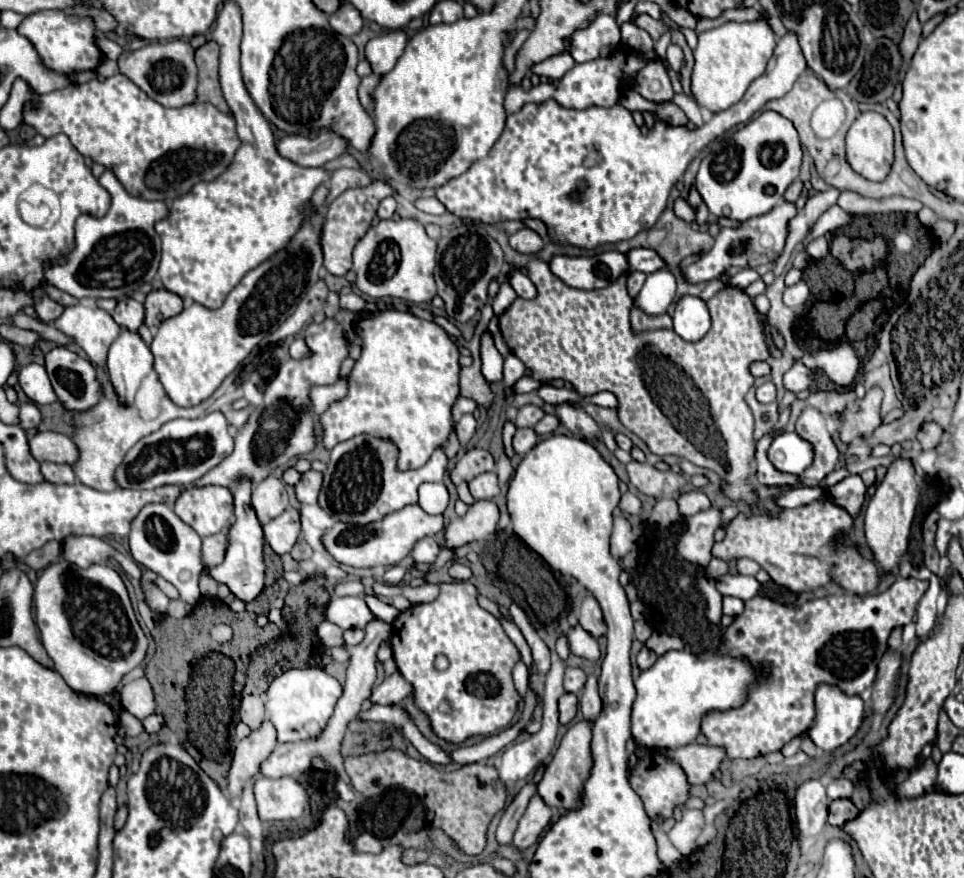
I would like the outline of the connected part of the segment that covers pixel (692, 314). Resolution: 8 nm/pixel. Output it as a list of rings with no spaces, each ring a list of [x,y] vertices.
[[[685,296],[677,302],[673,314],[673,330],[687,342],[701,340],[711,328],[709,310],[697,296]]]

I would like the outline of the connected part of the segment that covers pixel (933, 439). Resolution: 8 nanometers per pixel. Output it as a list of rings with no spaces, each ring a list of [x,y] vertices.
[[[923,424],[923,428],[917,434],[917,440],[923,450],[933,450],[941,442],[943,430],[937,424]]]

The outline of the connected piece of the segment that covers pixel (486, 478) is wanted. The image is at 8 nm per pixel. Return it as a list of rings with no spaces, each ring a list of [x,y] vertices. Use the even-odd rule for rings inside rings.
[[[495,472],[479,474],[475,480],[469,482],[469,490],[471,490],[471,496],[473,496],[475,500],[491,500],[493,496],[499,494],[497,474],[495,474]]]

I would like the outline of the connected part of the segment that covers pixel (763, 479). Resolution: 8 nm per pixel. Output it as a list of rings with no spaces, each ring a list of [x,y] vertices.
[[[765,434],[759,442],[757,442],[757,452],[755,452],[755,464],[757,464],[757,480],[765,486],[797,486],[801,484],[799,476],[791,476],[791,474],[783,474],[779,470],[773,468],[773,464],[767,458],[767,448],[771,444],[771,440],[775,438],[775,434]]]

